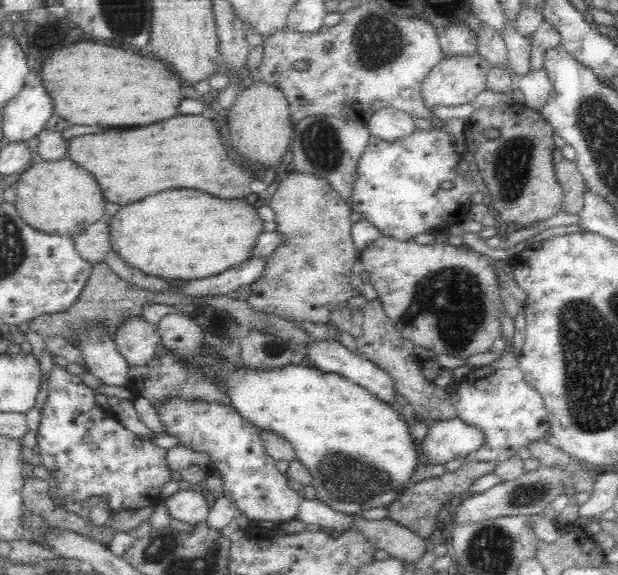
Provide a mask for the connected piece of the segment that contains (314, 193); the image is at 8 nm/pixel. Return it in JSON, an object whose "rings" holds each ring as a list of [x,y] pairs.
{"rings":[[[292,170],[279,179],[279,187],[271,189],[269,193],[270,207],[275,212],[276,230],[283,234],[285,243],[267,257],[265,271],[262,277],[250,284],[246,302],[253,309],[282,317],[297,325],[301,322],[330,324],[330,313],[334,309],[345,308],[346,301],[356,292],[350,278],[353,277],[352,269],[360,259],[361,250],[355,247],[351,238],[350,229],[354,223],[350,215],[353,212],[341,194],[321,176]]]}

